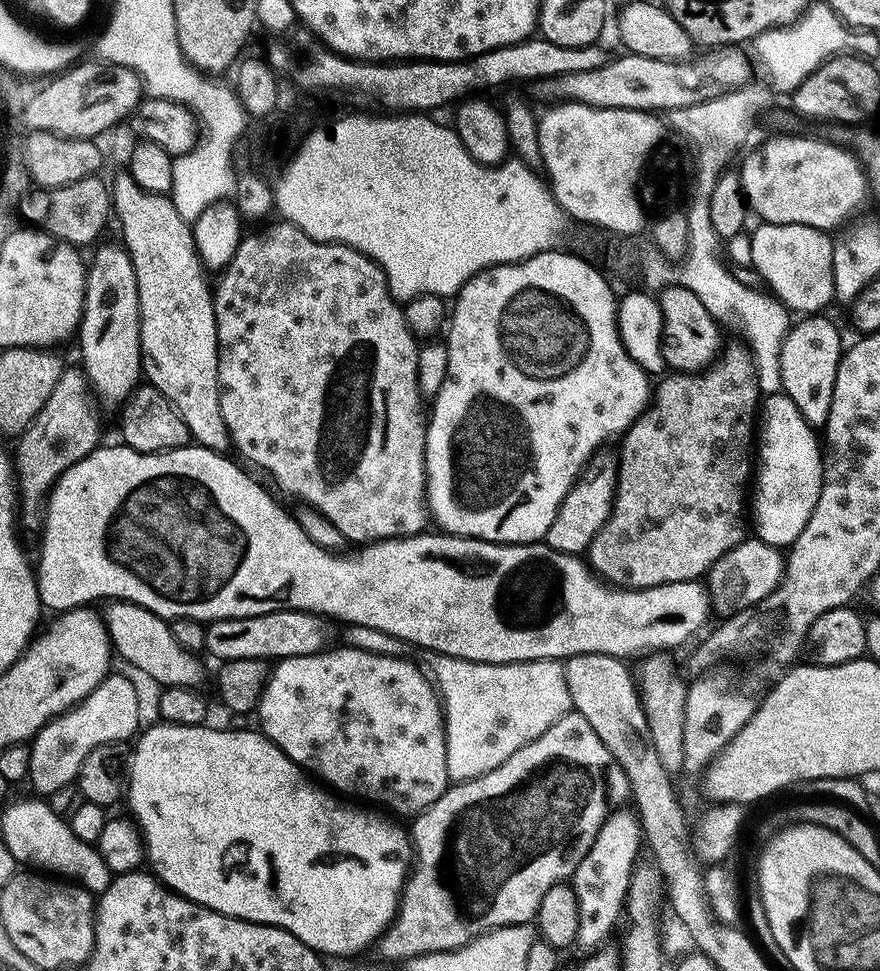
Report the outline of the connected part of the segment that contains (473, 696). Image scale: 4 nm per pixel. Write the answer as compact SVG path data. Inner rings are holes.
M525 660L523 664L479 664L472 662L472 682L464 684L464 668L454 670L448 696L442 701L444 733L446 734L446 766L452 782L473 780L506 762L516 744L530 743L528 736L538 738L544 724L552 724L556 712L566 715L572 708L570 690L566 686L564 664L559 660Z

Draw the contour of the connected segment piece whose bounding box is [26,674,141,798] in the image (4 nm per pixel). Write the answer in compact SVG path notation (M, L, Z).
M115 674L105 676L102 683L81 704L55 716L32 737L27 783L32 783L36 791L33 793L37 797L52 798L55 792L62 791L67 784L77 783L82 762L86 762L86 754L90 754L90 750L103 744L115 744L128 739L131 741L141 727L139 724L140 696L131 678Z

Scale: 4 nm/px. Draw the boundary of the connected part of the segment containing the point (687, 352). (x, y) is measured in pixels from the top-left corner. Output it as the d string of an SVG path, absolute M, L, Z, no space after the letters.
M679 286L668 287L661 287L658 292L658 301L664 319L662 354L665 365L672 372L701 372L722 351L721 325L713 320L710 310L706 310L706 306L702 306L702 302L698 298L698 294L694 294L694 290Z

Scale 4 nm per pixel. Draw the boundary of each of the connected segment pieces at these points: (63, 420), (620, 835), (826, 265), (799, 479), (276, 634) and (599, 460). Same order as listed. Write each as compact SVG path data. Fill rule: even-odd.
M65 367L64 373L58 378L58 386L54 386L54 394L46 398L46 406L38 410L34 422L30 422L27 430L15 441L18 532L25 545L35 545L43 537L48 496L56 480L66 474L70 466L82 462L82 458L89 456L101 443L100 416L96 408L98 404L83 367Z
M633 810L611 811L597 834L590 850L578 864L570 883L578 898L579 930L577 945L594 950L601 947L623 915L632 872L639 861L643 833L637 813Z
M757 223L752 232L750 264L759 272L767 291L796 314L820 314L834 300L834 240L828 232L801 224Z
M765 395L758 416L758 459L754 464L756 497L750 500L750 516L756 519L754 532L762 542L780 550L791 546L798 534L802 534L806 522L810 522L810 514L814 514L814 506L818 506L823 473L821 441L806 418L798 414L798 406L786 395Z
M285 608L282 612L271 612L256 617L246 618L222 618L211 621L205 627L205 644L203 651L209 653L216 662L226 660L266 660L279 662L288 659L289 656L313 656L321 651L328 640L328 628L325 617L315 612L296 612L292 608Z
M601 450L584 466L572 488L566 494L554 522L550 522L546 542L554 550L571 556L587 553L592 540L602 530L616 497L616 470L618 456L615 451Z

